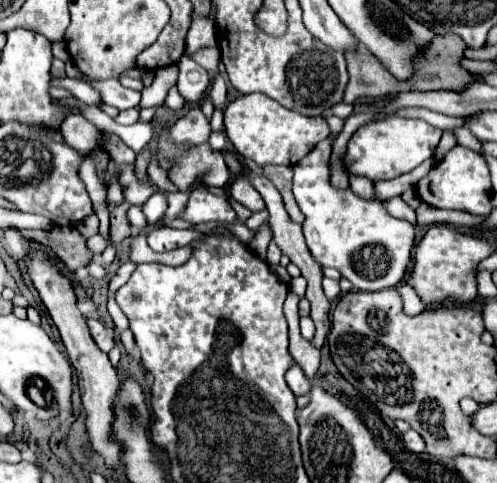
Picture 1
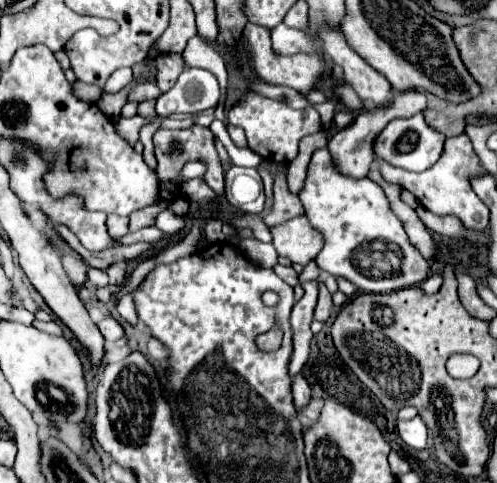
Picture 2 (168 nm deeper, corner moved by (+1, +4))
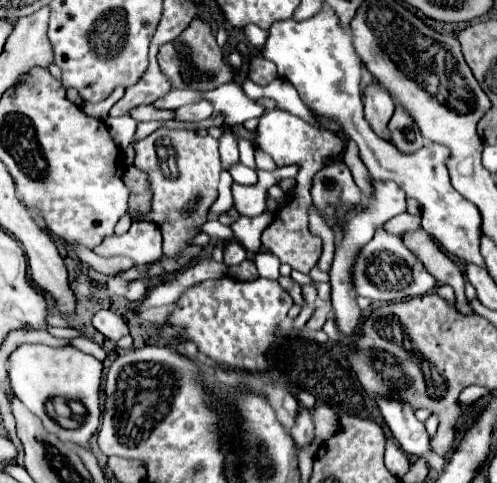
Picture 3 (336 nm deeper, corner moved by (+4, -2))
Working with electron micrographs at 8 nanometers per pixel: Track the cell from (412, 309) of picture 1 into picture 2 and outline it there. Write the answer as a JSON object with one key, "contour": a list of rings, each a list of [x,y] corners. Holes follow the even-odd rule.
{"contour":[[[431,274],[431,276],[427,276],[427,280],[423,284],[419,284],[419,288],[421,288],[423,294],[429,294],[429,292],[435,294],[441,288],[441,284],[443,284],[443,276],[441,274]]]}

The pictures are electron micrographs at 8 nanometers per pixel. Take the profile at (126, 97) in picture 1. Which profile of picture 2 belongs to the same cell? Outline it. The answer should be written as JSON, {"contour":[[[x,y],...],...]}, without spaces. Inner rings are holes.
{"contour":[[[133,84],[127,98],[129,98],[129,102],[141,102],[141,100],[149,100],[149,98],[159,98],[159,94],[161,92],[155,84]]]}

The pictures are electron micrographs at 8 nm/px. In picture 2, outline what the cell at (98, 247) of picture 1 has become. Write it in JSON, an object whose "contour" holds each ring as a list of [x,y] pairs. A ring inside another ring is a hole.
{"contour":[[[107,216],[107,232],[111,232],[115,238],[121,238],[123,234],[127,234],[127,218],[121,216]]]}

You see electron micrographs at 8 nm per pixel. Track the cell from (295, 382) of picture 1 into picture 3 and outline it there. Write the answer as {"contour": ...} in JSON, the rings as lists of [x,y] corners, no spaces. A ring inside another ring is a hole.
{"contour":[[[300,408],[296,416],[296,426],[292,428],[292,440],[296,448],[306,448],[314,440],[314,424],[312,424],[312,414],[306,408]]]}

